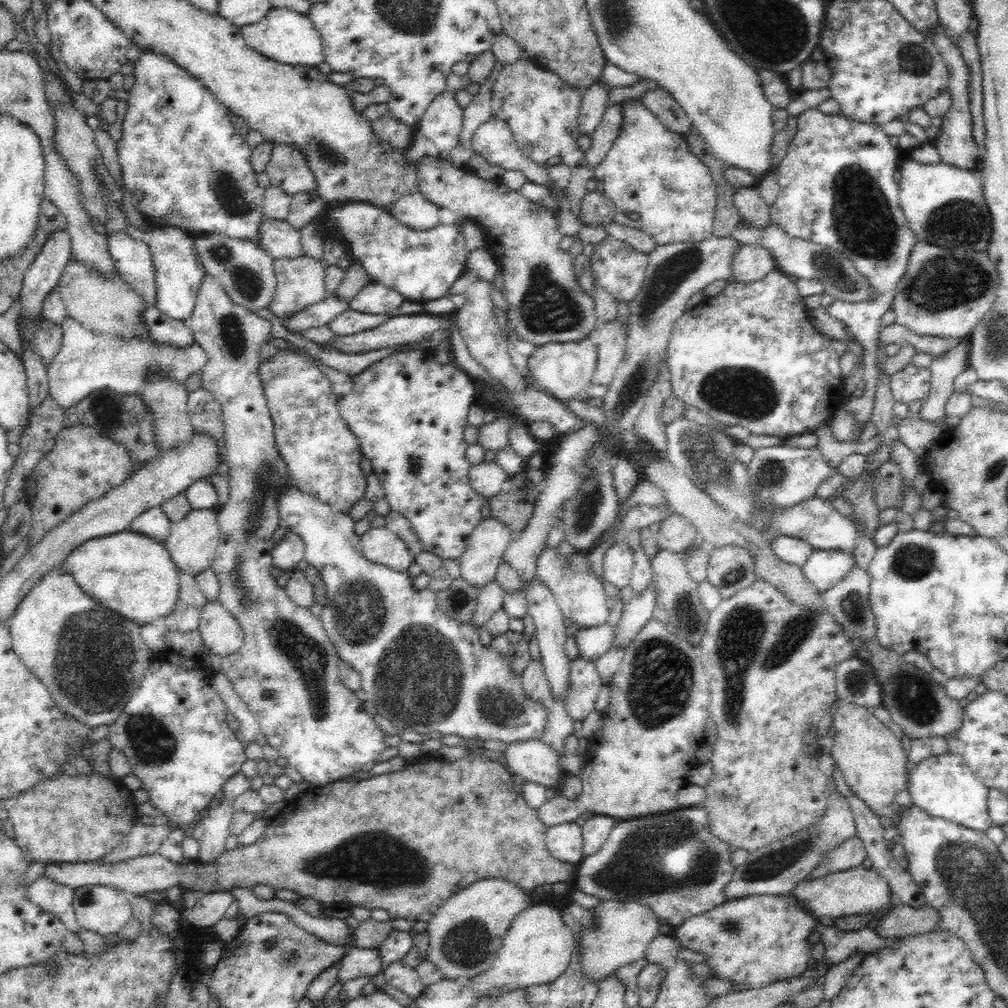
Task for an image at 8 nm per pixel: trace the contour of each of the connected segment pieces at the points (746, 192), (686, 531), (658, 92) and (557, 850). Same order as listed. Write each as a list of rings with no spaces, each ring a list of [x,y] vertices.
[[[757,185],[736,188],[733,201],[741,222],[754,228],[766,228],[770,224],[769,206],[764,202]]]
[[[673,513],[660,522],[652,546],[672,553],[683,553],[690,545],[699,541],[696,527],[684,517]]]
[[[657,88],[644,92],[640,99],[666,129],[685,134],[693,127],[690,117],[672,97],[672,93]]]
[[[575,821],[550,827],[545,844],[550,855],[557,860],[568,862],[570,865],[578,865],[583,860],[582,828]]]

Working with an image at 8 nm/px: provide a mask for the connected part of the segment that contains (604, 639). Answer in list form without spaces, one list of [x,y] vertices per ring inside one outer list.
[[[604,622],[602,626],[590,626],[576,631],[575,636],[579,656],[596,661],[602,654],[612,648],[613,627]]]

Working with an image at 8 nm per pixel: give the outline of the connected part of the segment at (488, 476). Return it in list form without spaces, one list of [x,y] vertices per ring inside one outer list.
[[[480,462],[470,465],[469,481],[471,487],[486,498],[501,492],[502,484],[510,476],[504,473],[500,466],[493,462]]]

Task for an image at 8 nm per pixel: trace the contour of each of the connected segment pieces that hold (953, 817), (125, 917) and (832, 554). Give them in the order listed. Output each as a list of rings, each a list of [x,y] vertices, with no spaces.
[[[948,752],[916,763],[907,772],[907,791],[911,802],[932,817],[944,818],[980,832],[986,832],[993,826],[987,804],[989,788],[979,782],[960,755]]]
[[[82,886],[73,890],[78,926],[104,936],[119,934],[133,917],[128,894],[112,886]]]
[[[814,549],[801,569],[808,582],[823,593],[842,580],[854,565],[852,554],[834,549]]]

